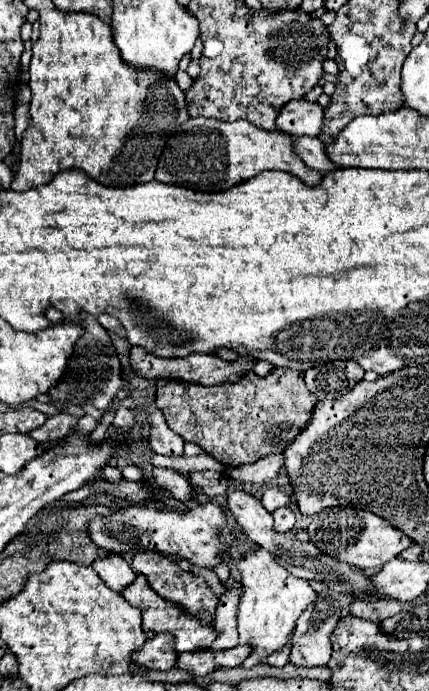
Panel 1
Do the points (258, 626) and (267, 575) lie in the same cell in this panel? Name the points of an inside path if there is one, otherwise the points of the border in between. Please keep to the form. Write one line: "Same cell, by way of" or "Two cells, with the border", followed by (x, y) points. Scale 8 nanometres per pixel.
Same cell, by way of (262, 601)

